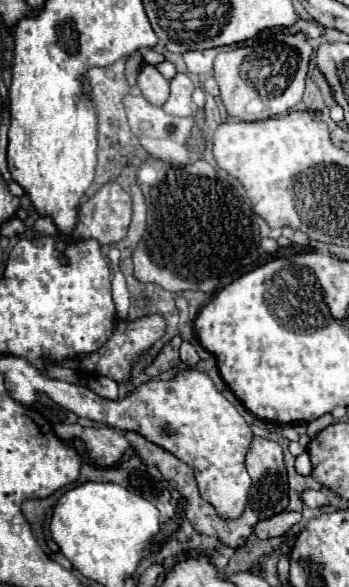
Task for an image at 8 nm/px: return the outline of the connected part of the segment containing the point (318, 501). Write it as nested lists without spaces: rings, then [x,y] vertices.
[[[303,490],[301,492],[301,502],[309,508],[321,508],[327,504],[327,496],[319,490]]]

